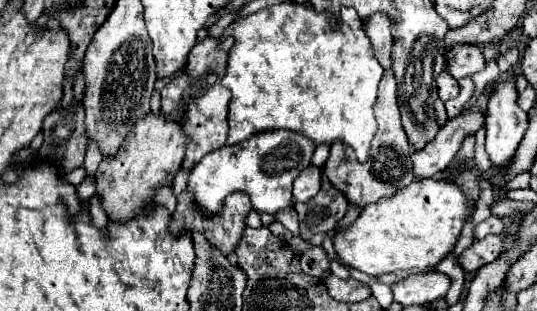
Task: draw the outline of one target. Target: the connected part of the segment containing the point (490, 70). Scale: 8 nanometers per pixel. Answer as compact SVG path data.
M495 59L486 60L486 67L483 71L476 73L472 76L472 80L475 84L475 93L472 98L470 98L470 102L466 102L464 104L464 110L468 110L468 108L472 108L474 104L476 104L476 100L482 94L486 85L493 80L497 79L500 71L498 68L498 64Z

